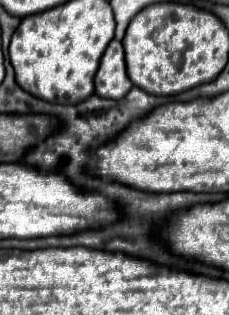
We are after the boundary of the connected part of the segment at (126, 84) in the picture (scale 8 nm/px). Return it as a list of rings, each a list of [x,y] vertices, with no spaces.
[[[112,39],[102,55],[100,69],[94,77],[94,93],[104,99],[124,97],[132,89],[132,81],[126,75],[122,43]]]

